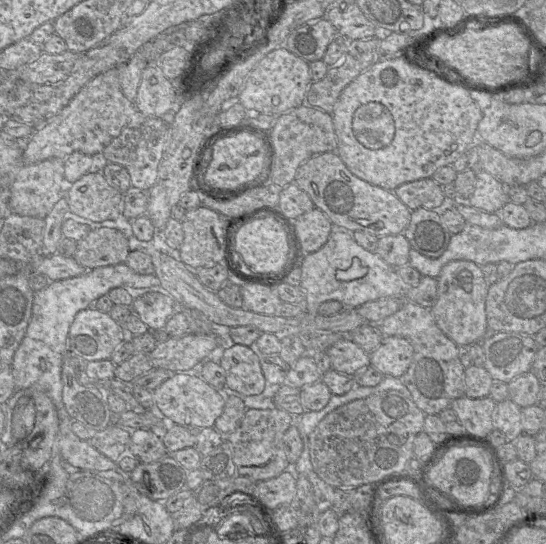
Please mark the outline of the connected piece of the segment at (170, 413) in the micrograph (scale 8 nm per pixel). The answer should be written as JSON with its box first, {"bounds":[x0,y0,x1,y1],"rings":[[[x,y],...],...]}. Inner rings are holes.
{"bounds":[153,371,226,428],"rings":[[[196,371],[176,372],[153,391],[163,422],[198,428],[213,427],[222,414],[226,394],[209,385]]]}

